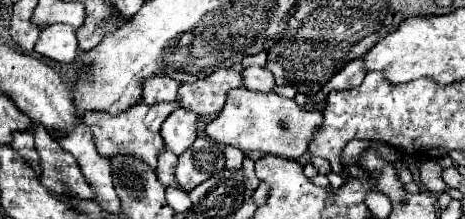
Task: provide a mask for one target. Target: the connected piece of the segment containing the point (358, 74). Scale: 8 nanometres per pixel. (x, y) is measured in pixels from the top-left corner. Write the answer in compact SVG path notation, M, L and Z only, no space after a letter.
M355 58L351 62L347 62L321 90L325 94L329 94L331 90L345 90L345 88L353 88L359 86L365 78L365 68L363 68L363 58Z

